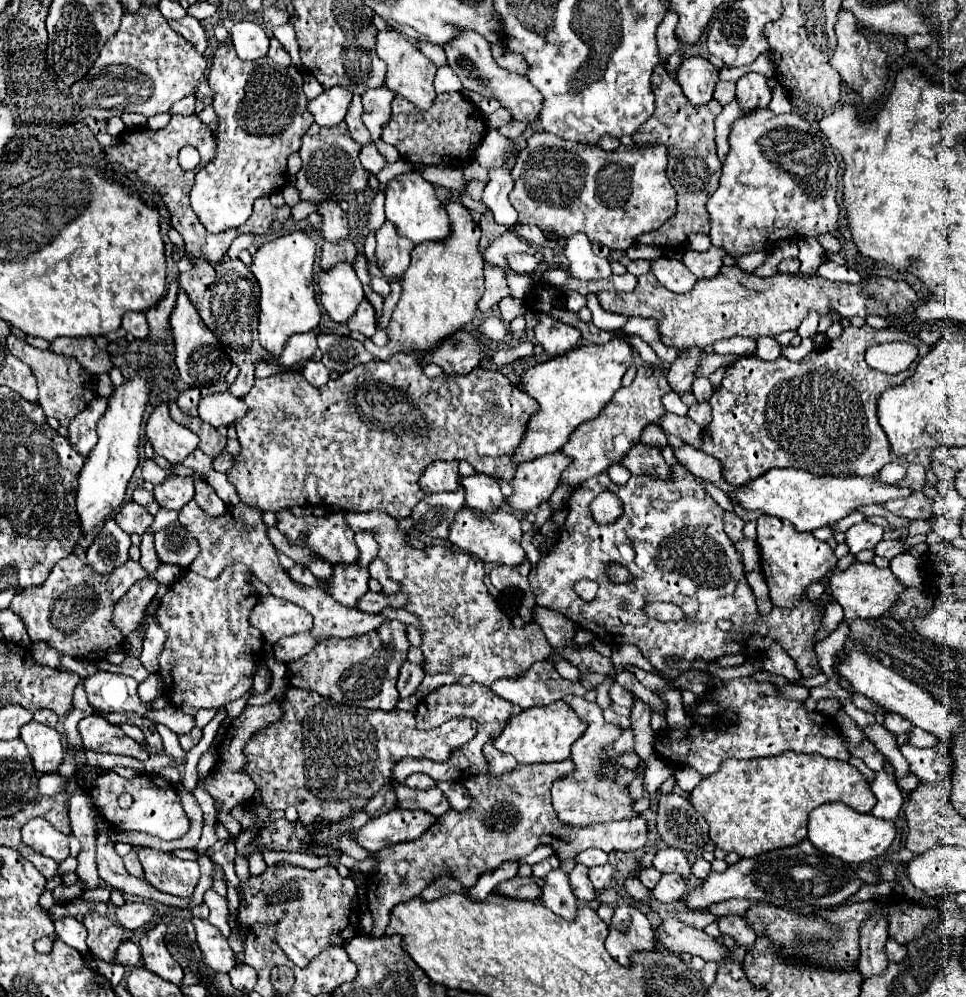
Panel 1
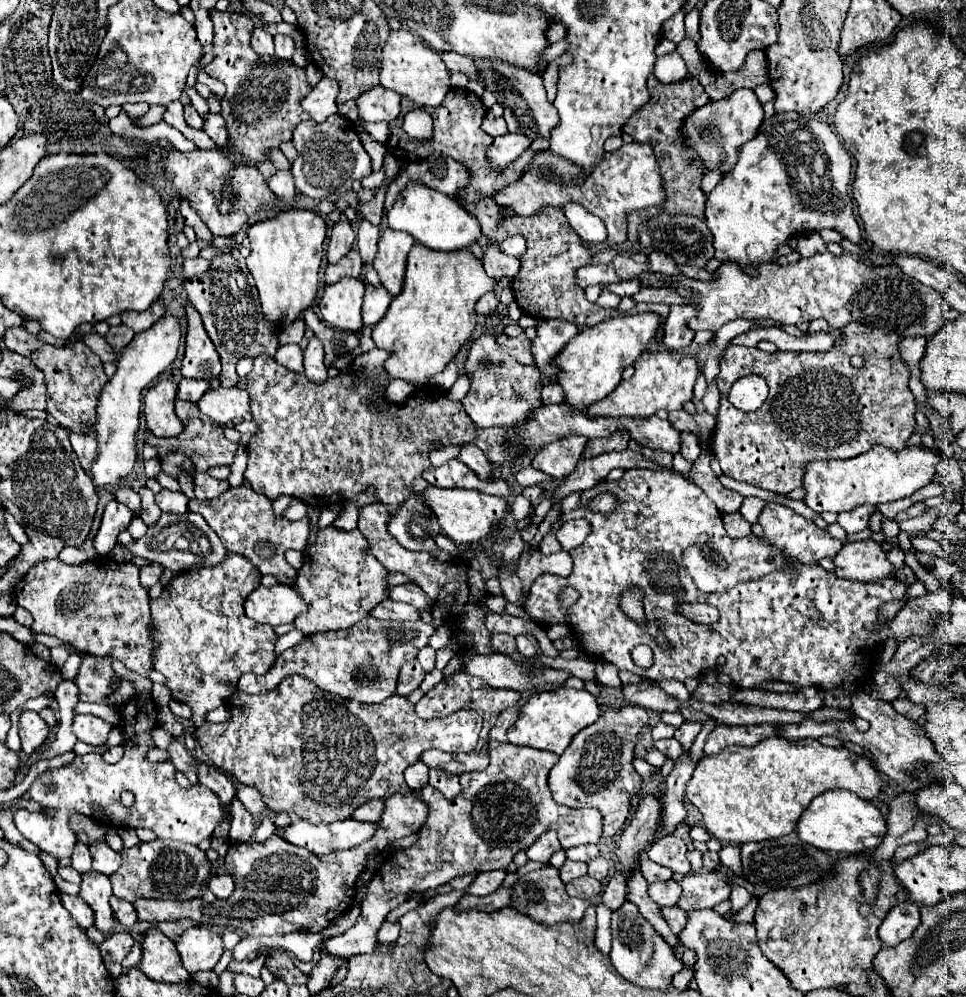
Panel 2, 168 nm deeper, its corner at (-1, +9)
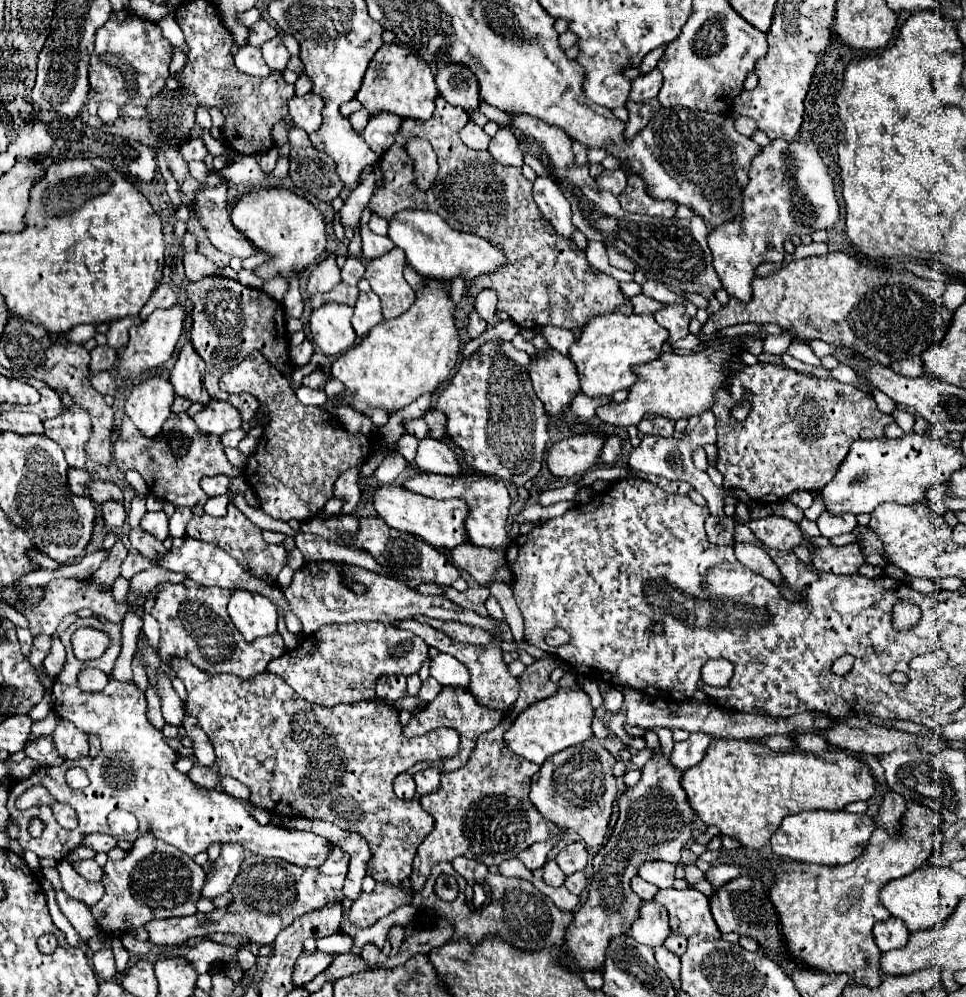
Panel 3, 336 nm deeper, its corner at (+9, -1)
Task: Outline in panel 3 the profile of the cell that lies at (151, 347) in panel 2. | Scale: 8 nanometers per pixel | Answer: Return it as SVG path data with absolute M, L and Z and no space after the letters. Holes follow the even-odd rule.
M172 305L168 309L156 309L144 323L132 325L130 327L130 339L128 345L122 349L122 355L118 357L120 361L120 377L124 379L134 379L140 377L144 371L166 363L172 357L172 351L182 335L186 311L182 305Z

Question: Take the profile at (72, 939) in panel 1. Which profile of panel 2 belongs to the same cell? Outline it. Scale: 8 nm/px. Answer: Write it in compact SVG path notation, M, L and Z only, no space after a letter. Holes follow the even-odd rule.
M60 895L60 899L62 899L62 905L64 905L64 909L72 915L72 919L74 919L74 923L80 927L80 929L88 929L88 927L92 927L94 925L94 915L92 915L92 909L76 895L76 897L72 897L72 895Z

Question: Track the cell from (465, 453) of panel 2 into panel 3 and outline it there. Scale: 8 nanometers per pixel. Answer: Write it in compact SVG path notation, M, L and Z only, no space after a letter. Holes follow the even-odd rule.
M426 437L418 443L416 463L422 471L438 475L460 475L460 463L448 445L438 439Z

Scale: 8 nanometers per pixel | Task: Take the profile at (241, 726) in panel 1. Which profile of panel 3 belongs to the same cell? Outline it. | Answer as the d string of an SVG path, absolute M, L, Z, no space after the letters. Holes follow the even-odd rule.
M226 843L222 845L222 853L216 861L210 863L206 873L206 883L202 887L202 897L216 899L230 891L230 885L234 883L236 875L240 873L240 863L244 861L244 847L238 847L238 843Z

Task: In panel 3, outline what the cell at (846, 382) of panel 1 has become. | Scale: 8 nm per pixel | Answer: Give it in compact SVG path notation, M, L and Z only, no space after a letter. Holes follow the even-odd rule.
M734 363L734 375L730 375L730 387L726 395L718 395L712 413L716 415L718 429L718 461L716 467L724 475L724 487L742 489L756 503L776 503L796 491L816 491L826 487L838 465L850 451L850 445L858 439L876 439L884 435L884 427L894 419L876 409L876 401L852 385L844 385L830 379L810 379L798 371L782 369L770 363L758 363L748 367ZM736 401L750 401L750 413L744 421L732 417Z

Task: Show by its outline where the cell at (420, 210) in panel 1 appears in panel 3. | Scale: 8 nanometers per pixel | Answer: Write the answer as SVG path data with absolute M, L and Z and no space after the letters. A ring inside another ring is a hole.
M402 211L390 221L388 237L406 253L406 261L416 269L424 279L434 279L450 283L456 277L462 277L466 283L474 281L480 275L498 271L506 257L500 249L494 249L486 239L472 233L454 231L440 215L430 215L428 211Z

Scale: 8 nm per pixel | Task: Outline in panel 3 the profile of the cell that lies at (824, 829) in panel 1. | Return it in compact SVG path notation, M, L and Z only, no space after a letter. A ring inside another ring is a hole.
M800 811L782 819L780 827L770 837L770 847L776 855L794 861L816 865L844 865L862 855L872 831L874 821L866 813L854 815L846 811Z

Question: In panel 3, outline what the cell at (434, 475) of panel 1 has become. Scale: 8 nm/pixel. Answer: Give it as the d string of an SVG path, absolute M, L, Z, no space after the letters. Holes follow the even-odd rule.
M420 473L404 481L404 487L412 493L432 497L432 499L462 499L468 505L468 517L466 517L466 531L468 541L476 547L496 547L504 545L508 547L506 529L504 523L508 519L508 507L510 507L510 495L506 485L500 479L492 479L486 475L460 475L460 477L446 477L446 475L432 475L432 473Z

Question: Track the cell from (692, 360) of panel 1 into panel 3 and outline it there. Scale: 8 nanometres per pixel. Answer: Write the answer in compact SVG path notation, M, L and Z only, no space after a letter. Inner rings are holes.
M666 303L654 313L654 319L668 329L668 343L676 343L678 339L684 339L688 335L690 317L686 315L686 307L680 303Z

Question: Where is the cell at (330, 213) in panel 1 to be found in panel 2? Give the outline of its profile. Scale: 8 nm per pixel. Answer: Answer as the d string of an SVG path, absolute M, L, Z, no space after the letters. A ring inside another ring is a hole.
M342 213L340 221L332 225L332 233L330 233L330 241L328 241L328 261L336 263L344 253L348 253L354 245L356 233L352 231L352 225L348 221L348 217Z

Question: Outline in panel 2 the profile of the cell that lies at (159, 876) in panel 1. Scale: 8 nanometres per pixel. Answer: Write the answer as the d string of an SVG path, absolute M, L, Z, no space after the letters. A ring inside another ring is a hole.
M156 839L150 843L138 843L132 849L122 849L122 867L110 877L114 895L134 903L140 897L150 899L172 899L188 901L200 895L200 887L208 879L210 861L206 853L194 845L184 845L178 841Z

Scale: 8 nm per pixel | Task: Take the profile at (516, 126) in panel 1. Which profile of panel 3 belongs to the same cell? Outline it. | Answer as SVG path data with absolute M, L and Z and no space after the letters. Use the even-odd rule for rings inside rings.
M472 119L466 123L466 127L460 131L460 139L470 147L470 149L488 149L490 137L484 133L482 127L478 127Z

